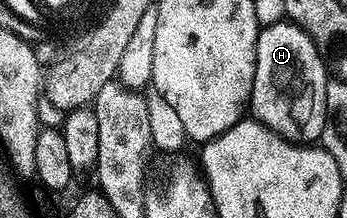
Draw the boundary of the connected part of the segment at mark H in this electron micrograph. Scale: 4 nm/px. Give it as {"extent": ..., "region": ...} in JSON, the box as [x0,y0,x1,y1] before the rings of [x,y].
{"extent":[248,22,331,146],"region":[[[280,22],[258,31],[255,74],[248,102],[255,119],[294,144],[309,146],[320,141],[327,118],[327,86],[331,76],[315,42],[298,24]]]}

